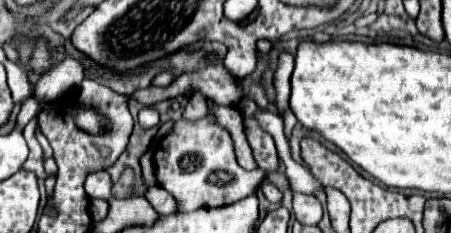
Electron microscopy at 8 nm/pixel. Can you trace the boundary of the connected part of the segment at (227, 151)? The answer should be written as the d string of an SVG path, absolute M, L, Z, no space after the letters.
M210 115L198 123L186 119L174 123L172 131L158 141L154 153L154 175L156 185L166 189L176 199L178 213L236 203L248 195L254 195L264 177L260 169L246 171L236 163L230 135L226 129L218 127Z

